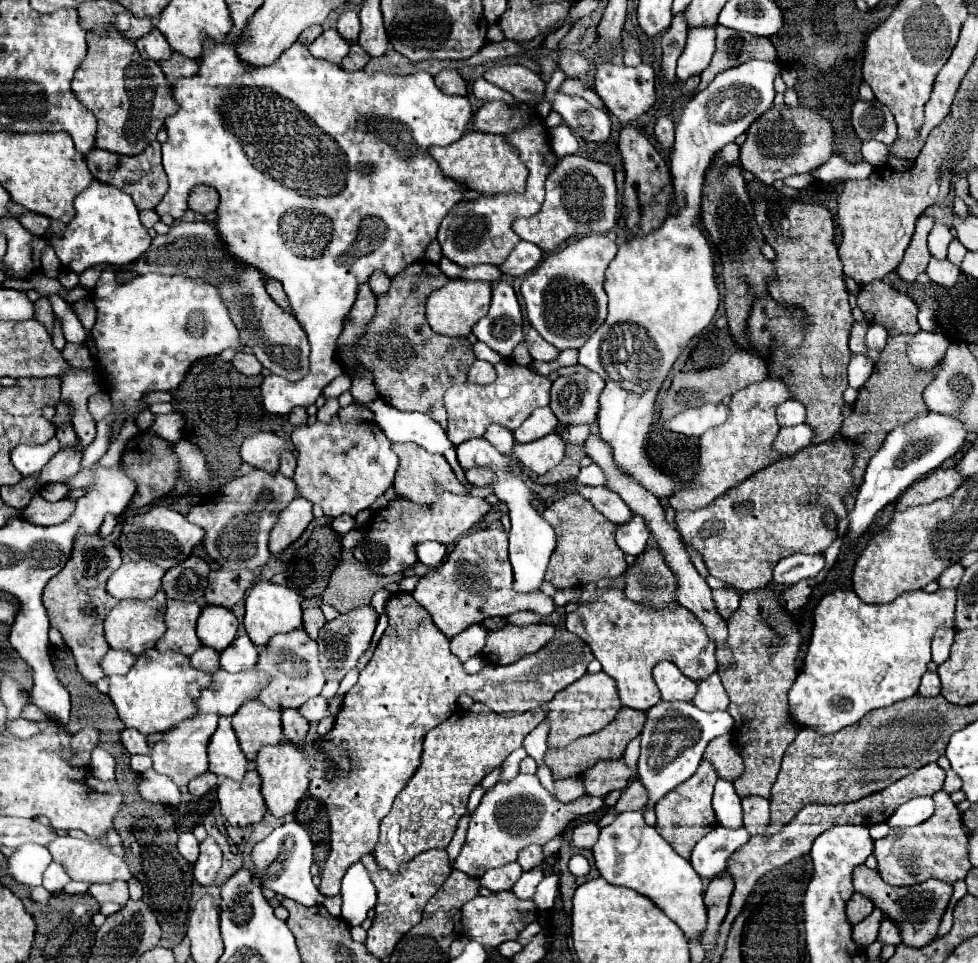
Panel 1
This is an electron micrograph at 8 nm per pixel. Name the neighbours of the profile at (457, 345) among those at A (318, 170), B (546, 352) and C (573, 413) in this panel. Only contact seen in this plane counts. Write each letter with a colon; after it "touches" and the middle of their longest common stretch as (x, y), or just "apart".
A: touches (407, 267)
B: apart
C: apart

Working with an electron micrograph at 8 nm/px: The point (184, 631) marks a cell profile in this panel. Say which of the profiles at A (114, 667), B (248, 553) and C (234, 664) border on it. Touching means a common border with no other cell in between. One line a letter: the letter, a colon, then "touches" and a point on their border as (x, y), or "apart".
A: apart
B: apart
C: apart

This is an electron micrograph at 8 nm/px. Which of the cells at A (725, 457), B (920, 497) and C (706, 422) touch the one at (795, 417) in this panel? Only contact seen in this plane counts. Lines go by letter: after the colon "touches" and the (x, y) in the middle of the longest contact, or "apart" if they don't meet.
A: touches (776, 410)
B: apart
C: apart

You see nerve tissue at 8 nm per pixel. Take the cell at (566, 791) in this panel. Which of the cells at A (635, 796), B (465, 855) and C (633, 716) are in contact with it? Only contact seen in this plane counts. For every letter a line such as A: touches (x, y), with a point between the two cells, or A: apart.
A: apart
B: touches (568, 802)
C: touches (565, 777)

